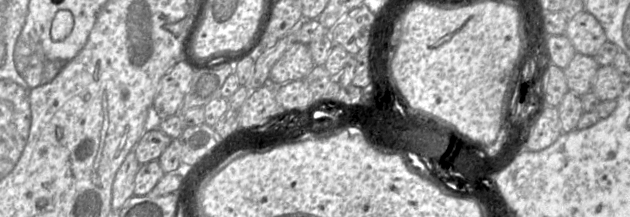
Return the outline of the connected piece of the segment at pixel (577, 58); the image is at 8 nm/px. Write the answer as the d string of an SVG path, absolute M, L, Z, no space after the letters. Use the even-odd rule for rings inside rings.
M576 53L564 69L569 90L578 96L590 92L599 67L593 56Z

